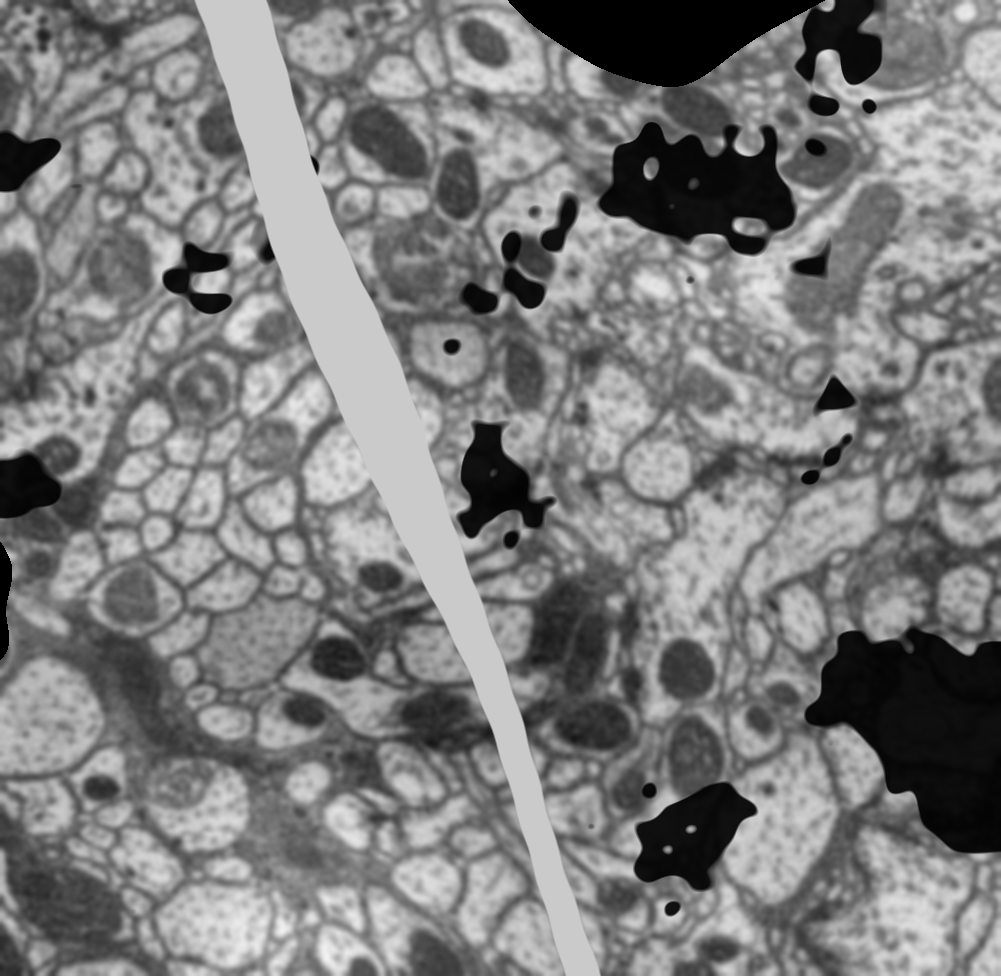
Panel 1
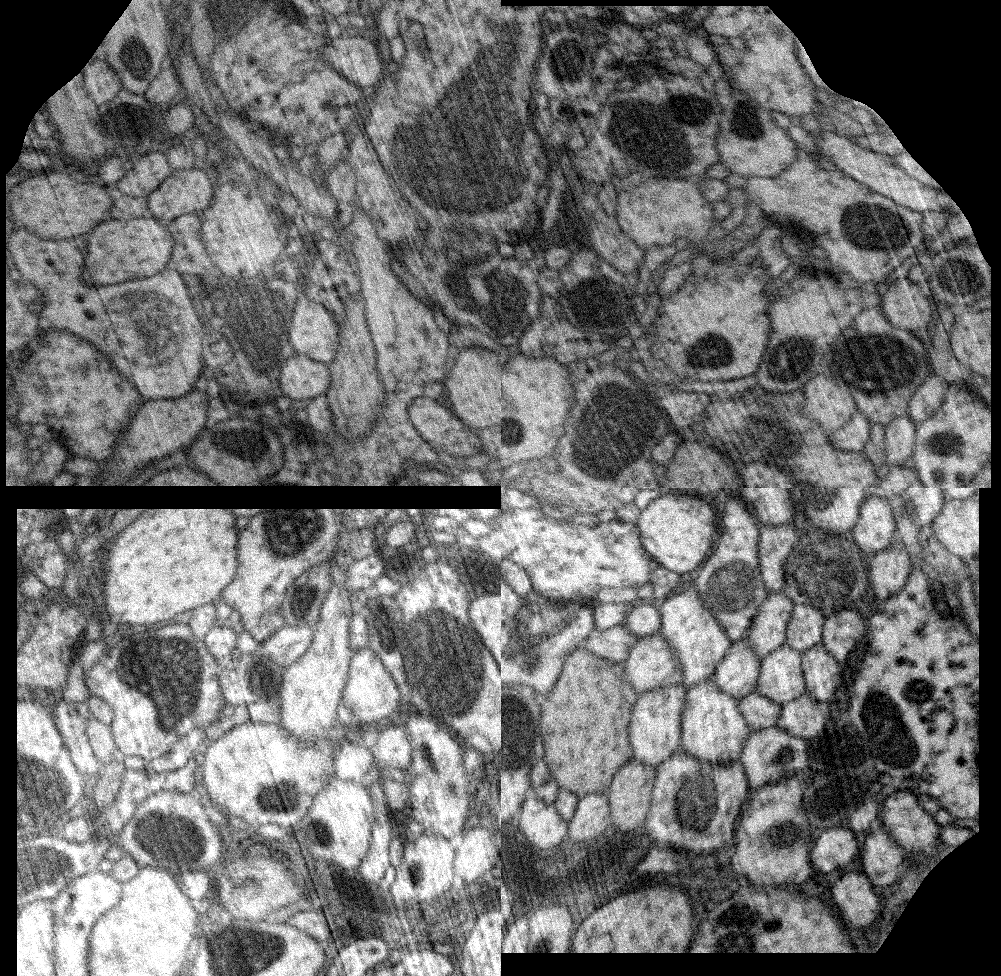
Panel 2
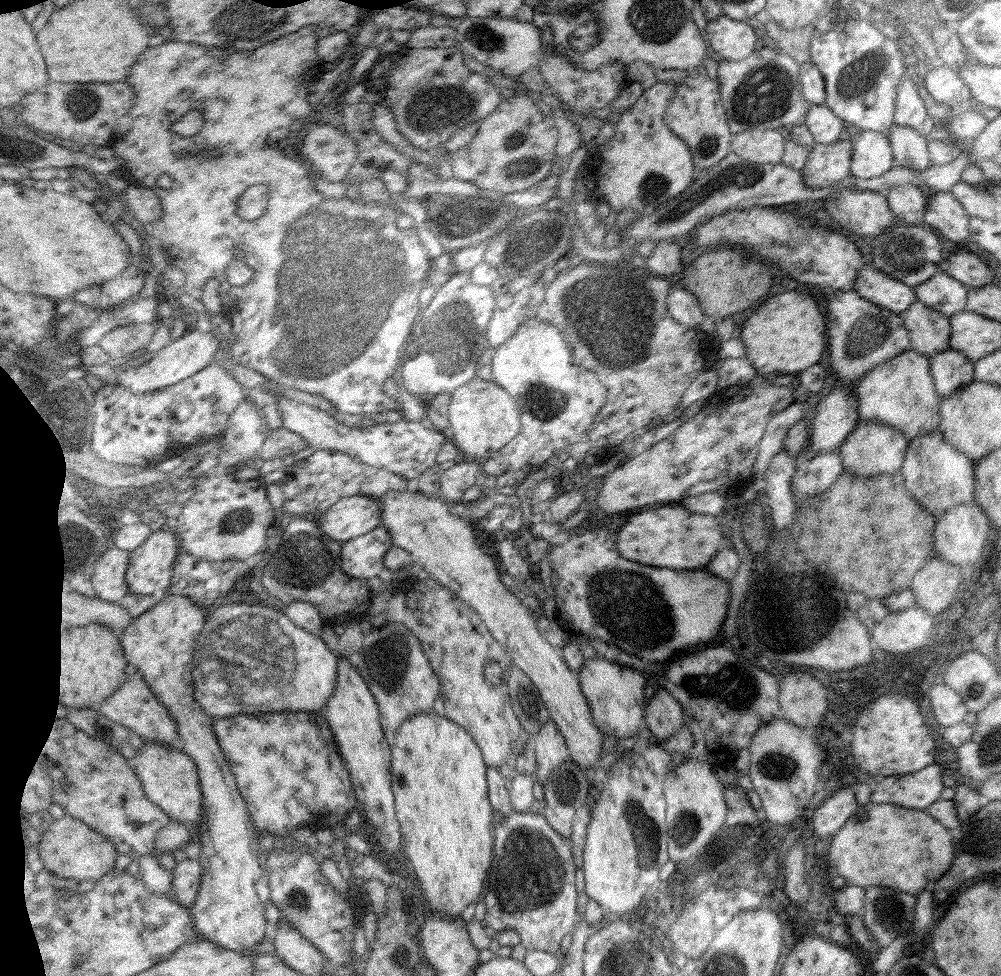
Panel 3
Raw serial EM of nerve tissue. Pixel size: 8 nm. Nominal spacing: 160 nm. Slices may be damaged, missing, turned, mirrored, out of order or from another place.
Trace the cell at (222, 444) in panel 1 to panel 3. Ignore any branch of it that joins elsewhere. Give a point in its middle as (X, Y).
(928, 331)

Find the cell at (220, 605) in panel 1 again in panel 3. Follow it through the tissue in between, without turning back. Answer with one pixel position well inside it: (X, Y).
(938, 478)

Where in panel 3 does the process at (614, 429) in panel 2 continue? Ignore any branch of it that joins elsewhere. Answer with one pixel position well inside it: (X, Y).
(615, 315)

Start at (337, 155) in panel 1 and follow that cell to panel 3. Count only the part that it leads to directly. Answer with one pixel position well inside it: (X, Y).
(825, 127)

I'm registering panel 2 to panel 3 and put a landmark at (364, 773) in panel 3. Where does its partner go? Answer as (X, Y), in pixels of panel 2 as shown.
(123, 463)

